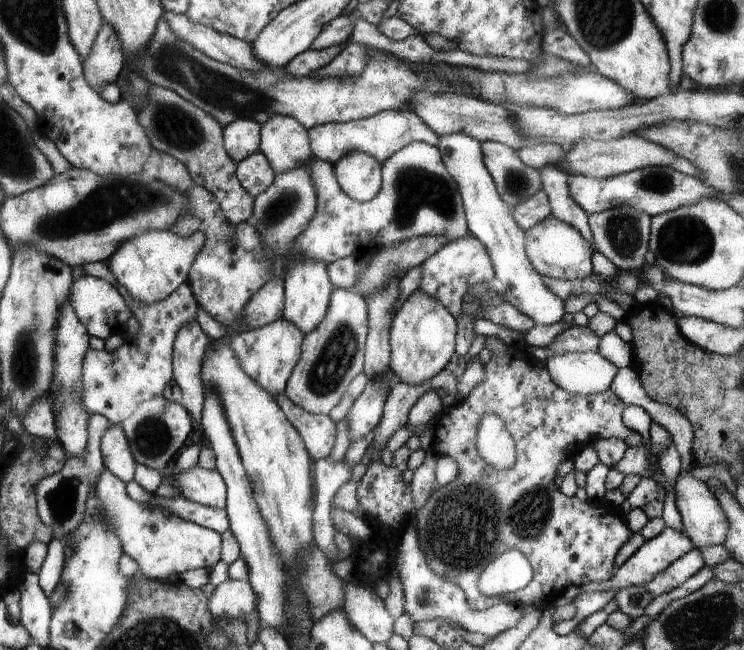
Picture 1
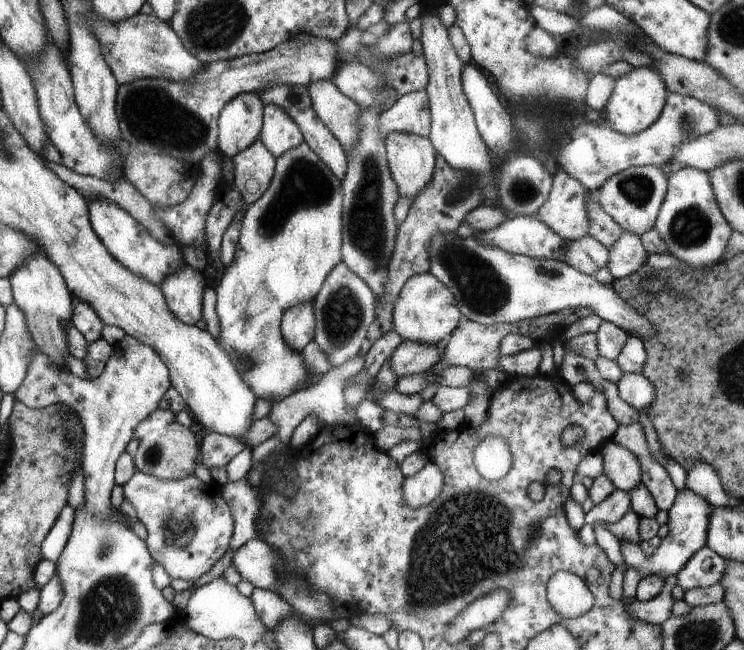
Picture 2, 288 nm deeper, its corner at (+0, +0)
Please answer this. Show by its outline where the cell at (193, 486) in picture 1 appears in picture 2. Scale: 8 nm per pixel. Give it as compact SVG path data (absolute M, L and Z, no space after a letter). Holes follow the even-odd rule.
M139 470L127 480L127 484L123 484L125 498L137 510L137 520L147 528L147 548L171 580L197 580L229 548L235 520L229 504L221 496L221 488L221 484L207 484L193 474L181 480L161 480Z

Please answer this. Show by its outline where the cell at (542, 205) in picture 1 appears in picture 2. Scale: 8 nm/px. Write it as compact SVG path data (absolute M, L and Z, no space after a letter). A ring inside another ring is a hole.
M559 170L553 176L553 186L547 200L535 216L565 242L573 242L587 234L583 192L585 186L581 182Z

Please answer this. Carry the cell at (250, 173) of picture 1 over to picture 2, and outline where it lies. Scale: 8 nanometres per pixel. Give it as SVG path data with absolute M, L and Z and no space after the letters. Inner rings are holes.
M255 140L255 144L245 148L231 160L235 164L233 188L239 190L241 200L249 206L267 190L275 172L275 158L261 140Z

